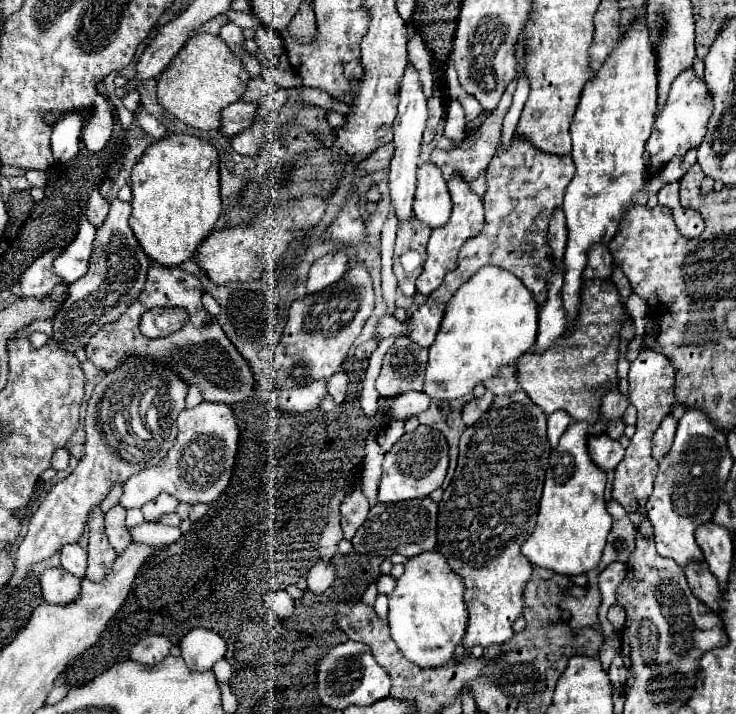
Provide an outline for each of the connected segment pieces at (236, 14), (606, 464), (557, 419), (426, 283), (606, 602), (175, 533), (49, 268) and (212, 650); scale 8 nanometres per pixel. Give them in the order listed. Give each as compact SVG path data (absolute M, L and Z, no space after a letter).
M227 11L227 19L233 21L235 25L243 27L243 29L257 29L263 23L259 21L259 17L255 17L253 13L241 13L241 11Z
M607 435L589 439L589 455L591 455L593 463L603 471L615 469L619 465L619 461L623 459L623 453L625 453L625 449L619 445L619 441L613 441Z
M555 411L555 413L549 415L549 421L547 421L547 437L549 437L549 441L551 441L553 447L557 445L559 437L569 427L569 423L571 423L571 417L565 411Z
M453 177L451 181L447 181L447 187L449 187L449 193L451 193L451 199L453 199L453 213L451 213L451 219L435 229L429 237L429 243L427 243L427 261L425 261L425 269L421 273L421 277L417 279L417 293L429 297L445 279L445 275L449 271L455 271L457 269L457 253L459 249L463 247L463 243L477 235L481 229L483 229L483 203L481 199L469 189L469 185L461 179L461 177Z
M611 563L599 575L599 589L601 589L601 595L603 595L603 603L599 607L598 618L603 632L608 636L612 635L614 631L613 625L607 620L607 609L615 603L615 589L625 579L625 573L627 573L625 563Z
M141 523L135 527L129 527L129 533L133 541L143 541L153 547L165 547L183 535L179 527L171 527L163 523Z
M53 249L47 251L45 255L37 257L21 275L19 285L23 291L23 297L45 297L47 293L51 293L51 289L55 285L59 285L59 275L53 271L53 257L61 255L61 249Z
M191 629L179 647L185 665L193 671L211 669L227 653L227 641L211 629Z

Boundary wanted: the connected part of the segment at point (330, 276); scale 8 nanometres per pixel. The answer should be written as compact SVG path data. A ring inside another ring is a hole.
M331 251L323 257L319 257L309 271L307 279L307 293L317 293L331 283L339 281L347 269L347 253L345 251Z

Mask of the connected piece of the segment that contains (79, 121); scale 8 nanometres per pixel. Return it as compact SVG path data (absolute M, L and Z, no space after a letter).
M67 113L53 125L53 137L51 137L51 149L57 163L67 163L79 153L79 141L81 141L81 129L85 125L83 113Z

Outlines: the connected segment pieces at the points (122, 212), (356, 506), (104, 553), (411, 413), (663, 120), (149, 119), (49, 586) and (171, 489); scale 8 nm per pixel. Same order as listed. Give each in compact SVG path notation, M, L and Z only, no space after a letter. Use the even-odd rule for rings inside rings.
M115 199L109 215L97 229L95 247L91 253L91 265L87 277L71 283L69 295L53 319L53 339L67 351L85 347L87 341L101 329L101 325L119 319L119 315L139 297L145 285L145 273L149 269L149 257L143 253L137 237L133 235L127 219L131 215L131 203Z
M361 489L351 491L341 505L341 527L347 539L351 539L355 531L363 525L367 513L369 513L369 501L367 497L363 497L363 491Z
M95 507L89 513L87 519L87 527L89 527L89 567L87 567L87 577L91 581L101 581L103 575L107 573L107 569L111 569L117 553L113 551L113 547L107 541L105 535L105 525L103 525L103 513L99 507Z
M411 391L411 393L403 393L399 397L393 399L389 415L393 421L405 421L409 417L415 417L419 413L423 413L429 407L429 397L425 393L419 391Z
M693 69L683 71L673 81L665 105L655 115L653 133L651 133L651 137L645 145L645 153L643 153L645 167L651 173L661 171L673 157L685 157L685 153L689 149L697 149L707 133L707 121L711 117L711 109L713 109L713 101L711 101L711 93L705 85L704 78L697 77L693 73Z
M141 105L133 111L133 119L137 121L137 125L145 131L145 133L149 133L153 139L161 139L165 133L167 133L167 129L153 117L153 115L149 115L149 113L141 113Z
M61 567L41 573L41 593L47 603L71 603L79 597L79 579Z
M199 403L197 407L181 411L177 417L179 435L175 447L169 451L161 465L135 473L125 485L119 505L125 509L141 507L157 493L167 491L179 501L187 503L213 503L227 487L239 441L239 427L233 411L225 403Z

